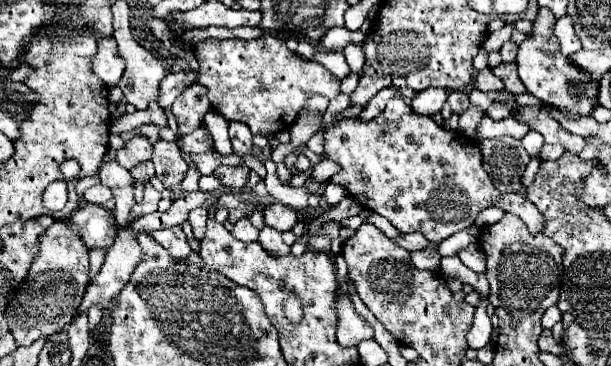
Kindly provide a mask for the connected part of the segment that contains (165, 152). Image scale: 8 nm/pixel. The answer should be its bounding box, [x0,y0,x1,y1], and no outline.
[152,140,188,190]

